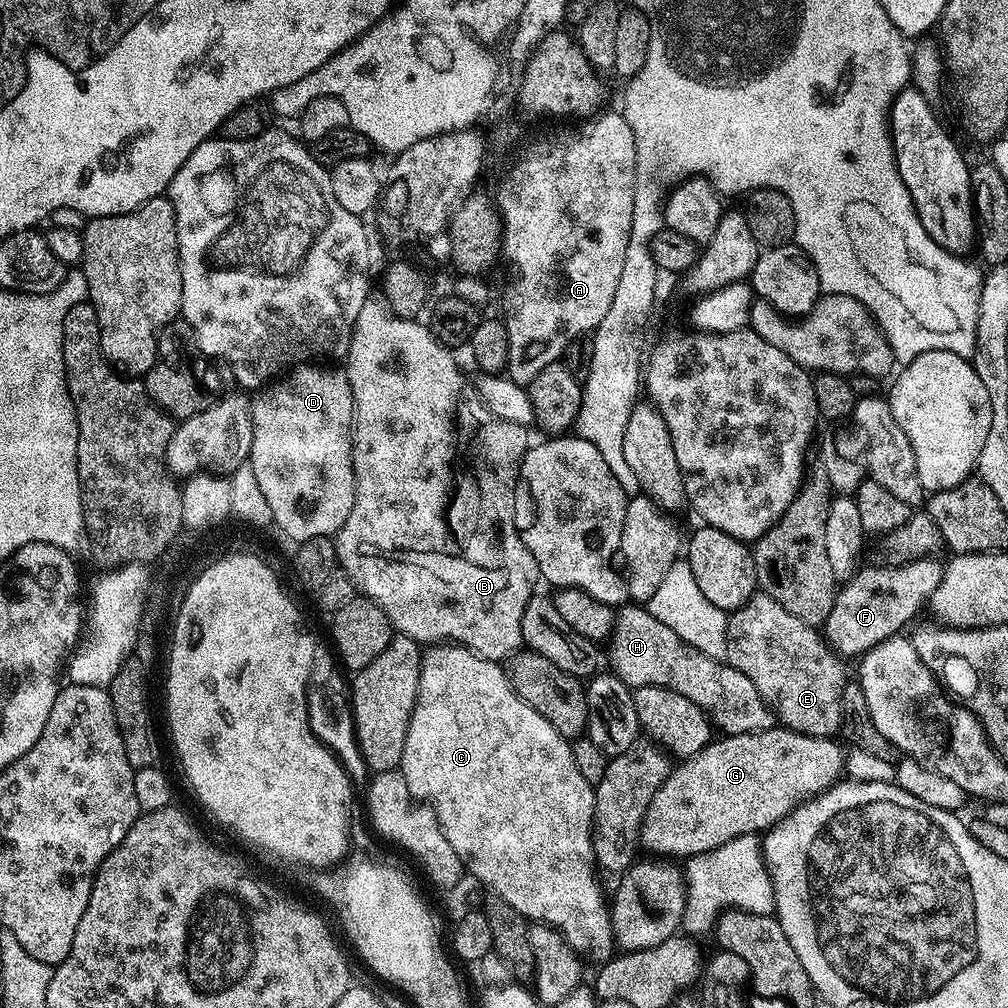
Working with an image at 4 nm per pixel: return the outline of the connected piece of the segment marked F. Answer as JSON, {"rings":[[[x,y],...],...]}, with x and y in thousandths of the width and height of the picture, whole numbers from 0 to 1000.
{"rings":[[[922,554],[904,556],[899,562],[886,563],[854,563],[842,575],[836,576],[829,588],[827,605],[823,605],[823,613],[819,613],[815,621],[825,645],[837,653],[852,653],[876,635],[896,628],[909,605],[924,594],[931,577],[935,575],[937,560],[931,557]]]}

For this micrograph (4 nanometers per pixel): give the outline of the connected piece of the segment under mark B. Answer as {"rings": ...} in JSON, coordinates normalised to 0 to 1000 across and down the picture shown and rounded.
{"rings":[[[365,297],[359,308],[355,308],[343,354],[343,368],[349,388],[349,461],[353,489],[347,514],[343,514],[331,533],[336,563],[340,570],[345,571],[364,594],[371,596],[381,606],[396,630],[406,631],[418,641],[425,641],[430,637],[451,637],[483,655],[503,656],[509,647],[517,646],[520,639],[518,605],[522,605],[522,597],[526,597],[530,589],[531,583],[528,582],[532,575],[537,574],[534,558],[530,558],[530,550],[526,550],[526,546],[520,541],[517,525],[512,525],[512,484],[514,485],[516,474],[516,459],[520,457],[520,451],[526,443],[525,426],[518,421],[502,419],[482,407],[476,392],[468,384],[467,376],[456,370],[456,365],[448,354],[451,352],[433,336],[424,320],[416,316],[401,317],[392,313],[384,301],[374,298]]]}

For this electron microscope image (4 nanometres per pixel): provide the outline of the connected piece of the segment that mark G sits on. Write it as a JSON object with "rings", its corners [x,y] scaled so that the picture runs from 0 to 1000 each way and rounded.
{"rings":[[[767,720],[757,722],[754,726],[741,726],[740,728],[721,728],[715,729],[713,732],[707,733],[696,744],[692,744],[692,748],[678,751],[674,755],[675,758],[664,765],[663,770],[657,776],[657,780],[653,780],[653,784],[645,792],[645,798],[641,800],[641,806],[635,815],[635,834],[638,844],[646,847],[651,851],[671,851],[667,849],[676,849],[682,851],[684,849],[691,849],[700,843],[708,843],[712,839],[716,839],[720,835],[724,835],[724,831],[732,831],[733,829],[744,829],[747,827],[757,827],[762,824],[766,818],[770,817],[778,810],[781,810],[791,798],[802,791],[813,789],[821,785],[826,778],[834,773],[833,765],[837,762],[837,746],[828,737],[828,733],[820,730],[801,730],[795,726],[788,725],[787,722],[777,720]]]}

